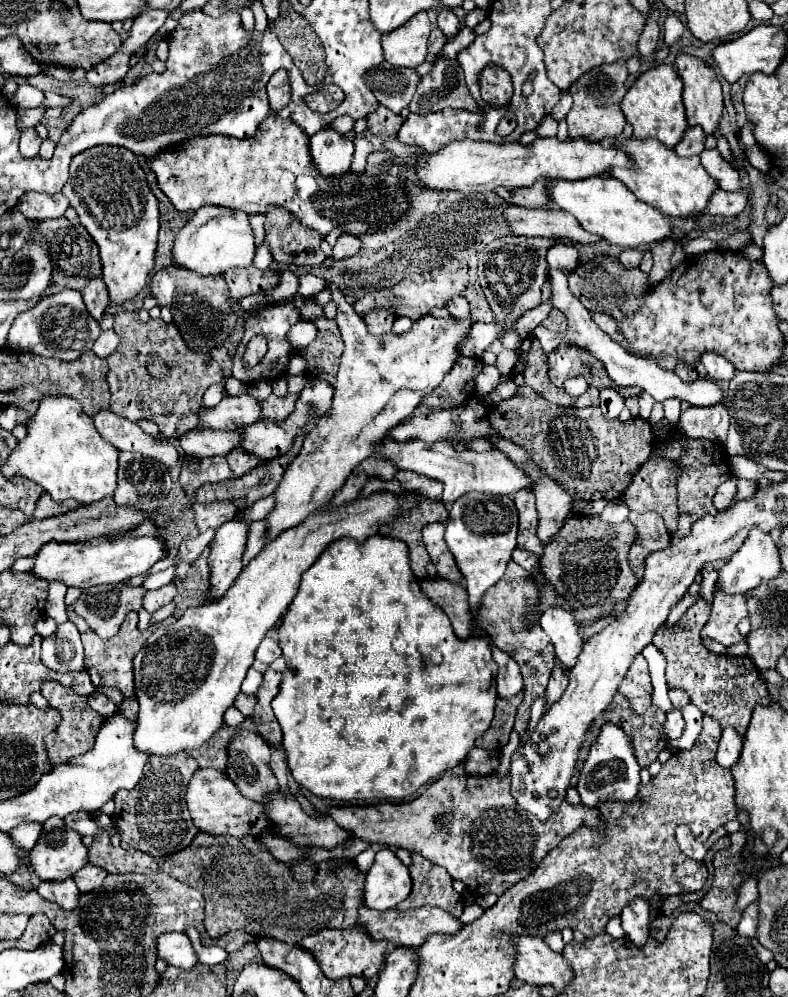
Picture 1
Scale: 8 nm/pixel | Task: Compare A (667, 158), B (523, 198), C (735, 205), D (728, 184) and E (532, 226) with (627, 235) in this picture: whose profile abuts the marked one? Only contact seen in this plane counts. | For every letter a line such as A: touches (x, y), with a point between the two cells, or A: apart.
A: touches (637, 197)
B: touches (547, 192)
C: apart
D: apart
E: touches (577, 221)

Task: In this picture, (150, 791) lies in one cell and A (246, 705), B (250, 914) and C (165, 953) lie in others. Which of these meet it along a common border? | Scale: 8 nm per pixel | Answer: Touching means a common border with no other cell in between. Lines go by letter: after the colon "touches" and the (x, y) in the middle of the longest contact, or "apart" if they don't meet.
A: apart
B: touches (158, 855)
C: apart

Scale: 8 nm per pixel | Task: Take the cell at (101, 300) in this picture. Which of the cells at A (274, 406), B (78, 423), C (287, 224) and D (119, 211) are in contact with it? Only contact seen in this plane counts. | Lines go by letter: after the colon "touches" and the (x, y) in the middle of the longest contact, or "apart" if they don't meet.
A: apart
B: apart
C: apart
D: touches (106, 288)

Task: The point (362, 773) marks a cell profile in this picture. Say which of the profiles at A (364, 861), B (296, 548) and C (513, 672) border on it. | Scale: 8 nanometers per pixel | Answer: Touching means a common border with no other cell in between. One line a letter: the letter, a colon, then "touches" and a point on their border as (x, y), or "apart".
A: apart
B: touches (320, 555)
C: touches (497, 669)

